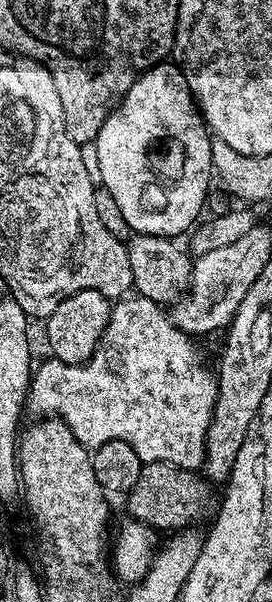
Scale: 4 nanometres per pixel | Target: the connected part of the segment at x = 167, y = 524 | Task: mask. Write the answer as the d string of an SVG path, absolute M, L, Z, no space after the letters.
M164 461L143 463L137 483L125 495L126 516L132 521L140 521L156 531L178 531L194 526L202 517L210 518L217 505L217 497L211 494L212 486L200 479L190 469L179 469Z

